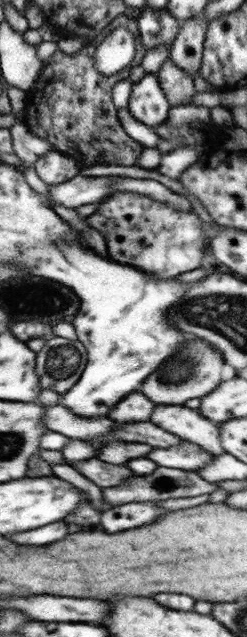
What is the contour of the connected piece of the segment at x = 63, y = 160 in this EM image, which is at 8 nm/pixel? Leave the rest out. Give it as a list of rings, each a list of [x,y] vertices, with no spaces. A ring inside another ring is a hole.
[[[57,150],[47,152],[43,158],[39,158],[34,167],[41,180],[49,185],[64,183],[81,171],[81,167],[72,156]]]

